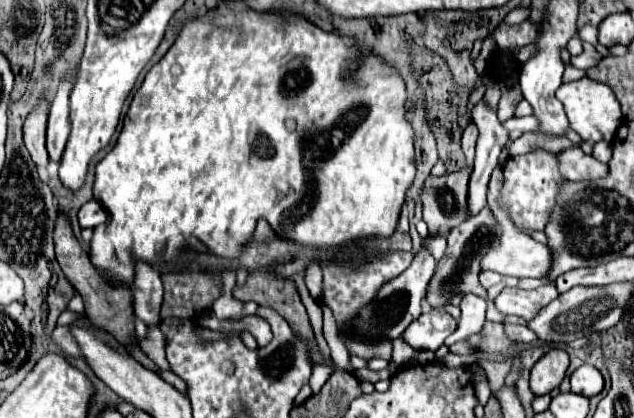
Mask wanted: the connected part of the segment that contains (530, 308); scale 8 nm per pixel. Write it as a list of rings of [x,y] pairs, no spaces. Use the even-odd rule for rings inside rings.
[[[554,284],[540,286],[536,290],[520,290],[520,288],[504,288],[496,298],[496,308],[504,315],[516,315],[530,322],[537,314],[548,306],[554,298],[558,298],[558,290]]]

